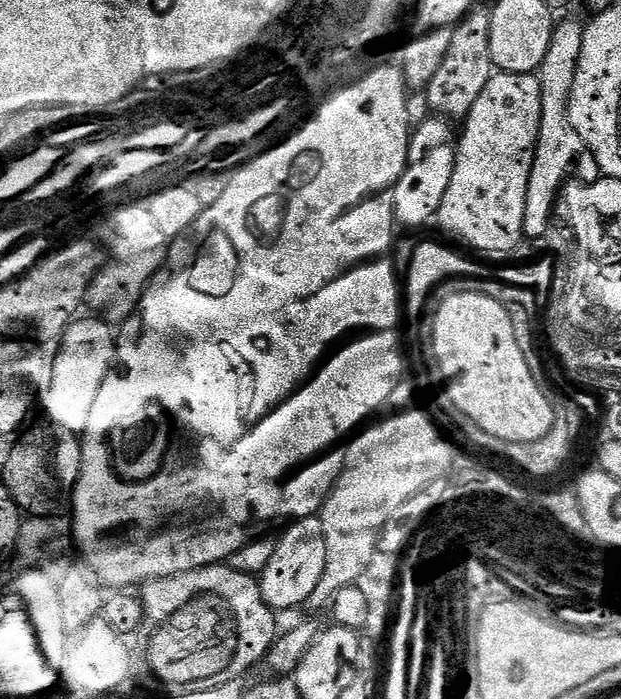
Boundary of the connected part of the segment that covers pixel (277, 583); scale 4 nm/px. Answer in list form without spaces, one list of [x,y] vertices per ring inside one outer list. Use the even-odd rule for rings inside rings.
[[[319,515],[293,520],[285,528],[288,529],[284,533],[279,533],[270,563],[258,577],[260,593],[264,600],[269,608],[280,614],[287,608],[296,608],[299,604],[300,607],[307,605],[310,594],[314,594],[314,590],[318,590],[318,582],[322,582],[328,557],[326,530]]]

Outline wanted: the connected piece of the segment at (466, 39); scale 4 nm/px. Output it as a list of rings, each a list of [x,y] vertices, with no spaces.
[[[477,6],[451,29],[450,50],[446,50],[446,58],[442,58],[442,66],[438,66],[438,74],[428,83],[426,95],[428,106],[433,113],[444,118],[467,118],[474,102],[478,102],[478,94],[486,90],[486,82],[494,74],[492,55],[490,54],[490,18],[491,7]]]

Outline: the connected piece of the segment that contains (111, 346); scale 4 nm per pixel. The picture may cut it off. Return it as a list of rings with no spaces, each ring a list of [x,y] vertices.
[[[77,318],[73,320],[68,329],[65,330],[64,335],[60,337],[58,341],[60,349],[57,350],[56,357],[54,355],[51,357],[50,379],[46,384],[46,392],[48,388],[46,408],[49,418],[52,419],[49,421],[57,427],[77,434],[83,434],[90,426],[90,420],[94,414],[94,404],[98,402],[98,394],[102,390],[102,382],[106,382],[106,378],[113,371],[118,360],[117,329],[113,325],[106,323],[105,320],[91,319]]]

